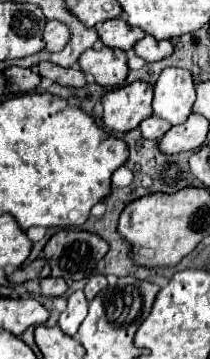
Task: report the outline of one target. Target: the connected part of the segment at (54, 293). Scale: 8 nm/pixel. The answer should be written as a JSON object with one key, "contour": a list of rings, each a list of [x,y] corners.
{"contour":[[[45,277],[39,281],[39,285],[41,285],[41,293],[47,297],[59,297],[67,291],[67,283],[55,277]]]}

